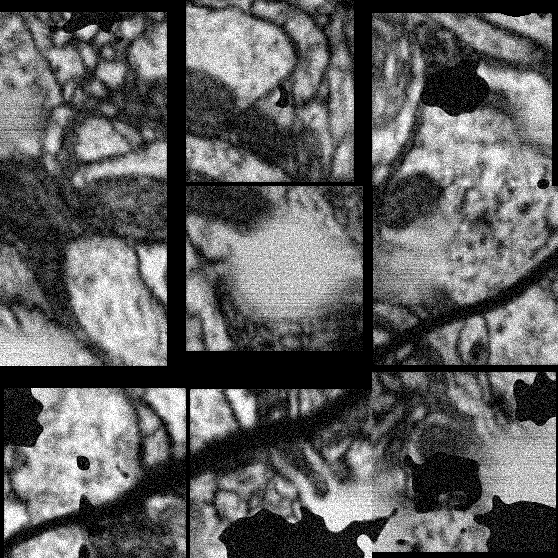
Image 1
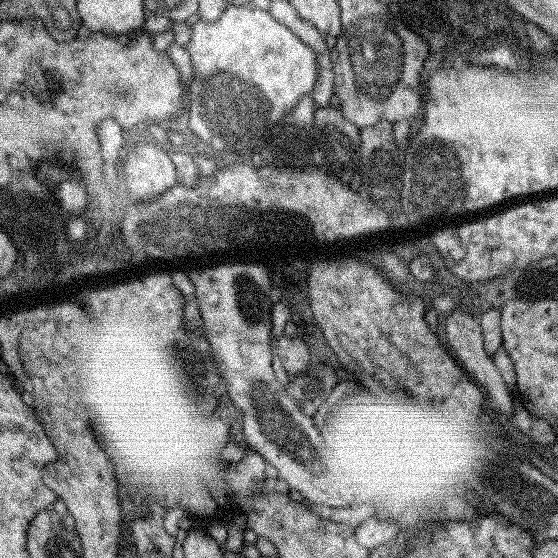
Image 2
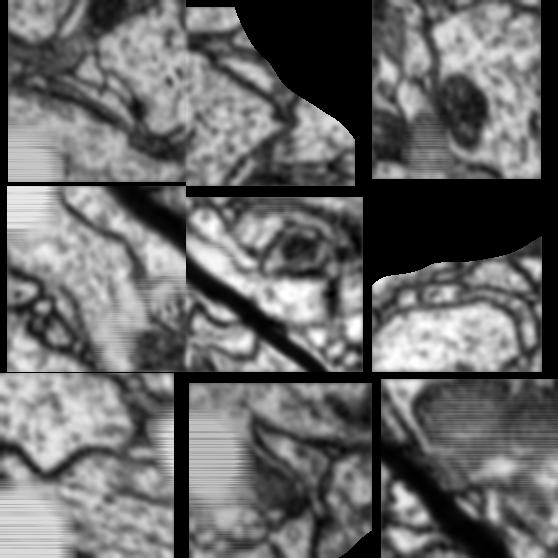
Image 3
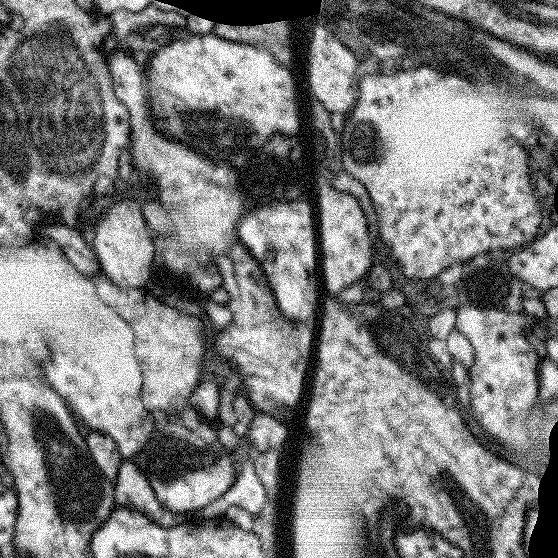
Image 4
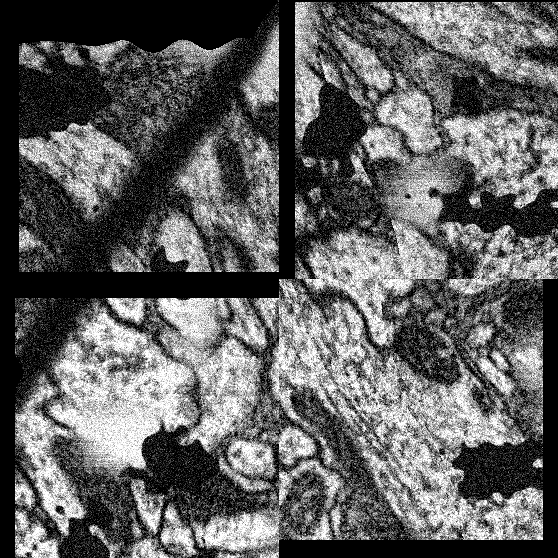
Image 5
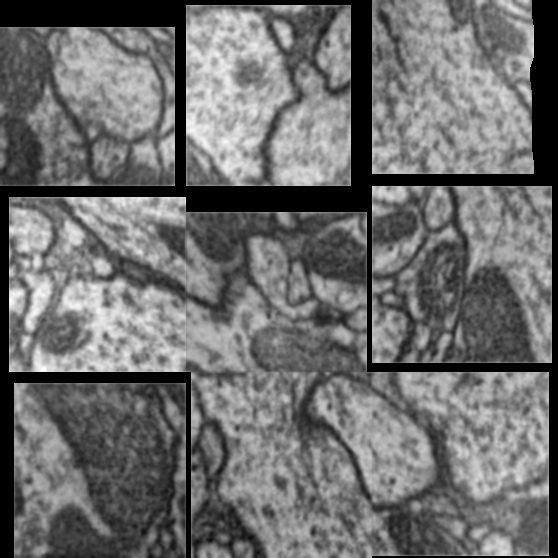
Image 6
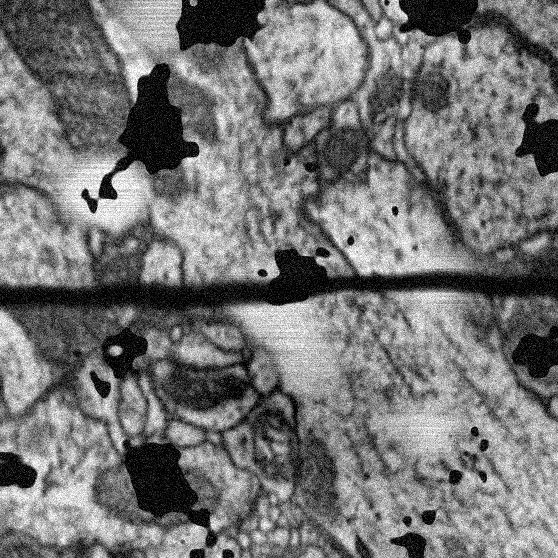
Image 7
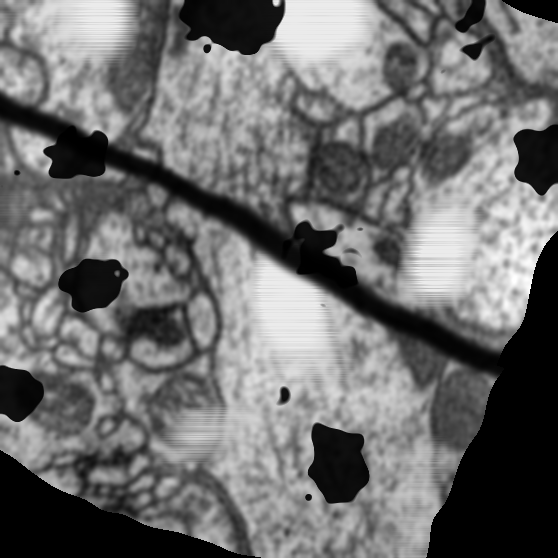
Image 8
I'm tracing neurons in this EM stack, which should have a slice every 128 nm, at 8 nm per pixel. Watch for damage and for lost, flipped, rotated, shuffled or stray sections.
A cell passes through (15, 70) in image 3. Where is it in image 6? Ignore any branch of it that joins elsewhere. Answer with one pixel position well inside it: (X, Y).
(458, 529)

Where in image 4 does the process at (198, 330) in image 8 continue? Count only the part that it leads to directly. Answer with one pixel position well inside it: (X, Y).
(267, 434)

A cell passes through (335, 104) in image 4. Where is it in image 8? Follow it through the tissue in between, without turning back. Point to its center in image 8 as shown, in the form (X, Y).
(393, 209)

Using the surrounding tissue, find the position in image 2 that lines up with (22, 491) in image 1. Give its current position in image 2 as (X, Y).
(44, 430)

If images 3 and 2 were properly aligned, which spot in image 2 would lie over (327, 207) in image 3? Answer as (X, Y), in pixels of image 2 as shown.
(341, 385)

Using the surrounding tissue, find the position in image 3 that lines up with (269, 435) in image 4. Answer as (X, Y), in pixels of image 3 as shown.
(266, 236)

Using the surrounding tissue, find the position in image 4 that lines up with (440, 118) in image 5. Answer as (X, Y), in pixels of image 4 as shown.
(361, 81)

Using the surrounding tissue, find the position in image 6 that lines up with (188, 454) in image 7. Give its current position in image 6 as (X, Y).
(344, 335)

